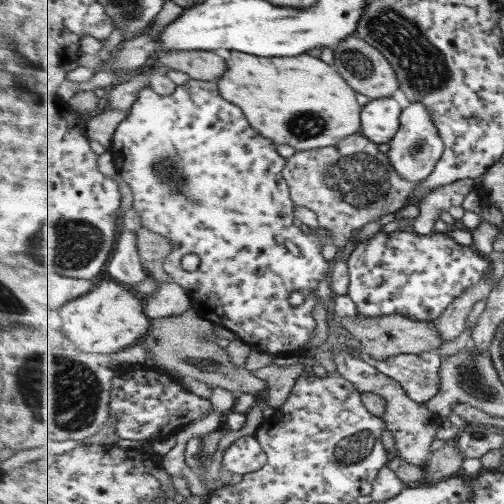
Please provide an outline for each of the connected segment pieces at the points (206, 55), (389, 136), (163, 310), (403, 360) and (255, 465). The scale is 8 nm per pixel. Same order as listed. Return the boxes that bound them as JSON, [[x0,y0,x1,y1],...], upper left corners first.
[[159,51,227,82],[362,97,403,144],[144,282,193,320],[376,352,443,403],[224,434,267,476]]

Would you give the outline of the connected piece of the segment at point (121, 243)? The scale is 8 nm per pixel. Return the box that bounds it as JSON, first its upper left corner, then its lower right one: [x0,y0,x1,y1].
[106,228,149,284]

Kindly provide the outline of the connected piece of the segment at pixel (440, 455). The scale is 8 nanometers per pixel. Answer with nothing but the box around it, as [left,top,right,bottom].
[423,440,463,484]

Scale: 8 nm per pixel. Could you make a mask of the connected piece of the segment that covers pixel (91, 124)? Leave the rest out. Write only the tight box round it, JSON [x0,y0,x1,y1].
[84,110,130,150]

